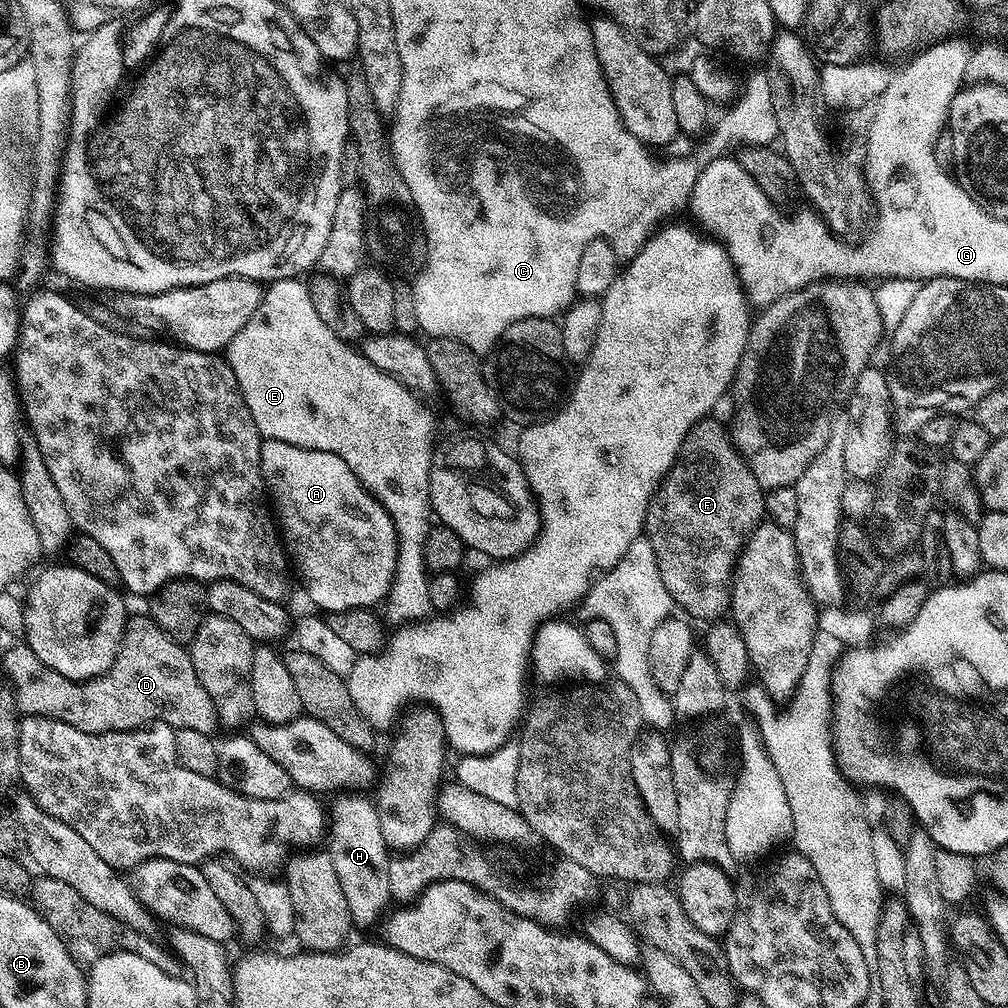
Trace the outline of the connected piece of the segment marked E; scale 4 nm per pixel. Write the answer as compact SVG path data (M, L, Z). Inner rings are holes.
M303 279L274 280L263 289L263 296L258 302L258 308L249 316L249 320L229 342L226 349L228 365L234 370L236 381L240 387L240 393L244 395L246 406L258 426L261 437L270 440L281 440L287 444L293 444L299 448L309 448L319 452L329 452L342 462L346 462L352 470L355 468L424 468L424 488L430 490L430 474L434 467L434 460L428 457L428 415L433 409L417 393L405 384L399 384L392 376L387 376L382 370L378 370L367 360L363 351L356 352L351 343L340 340L327 321L320 316L314 308L314 302L310 298L310 290Z

